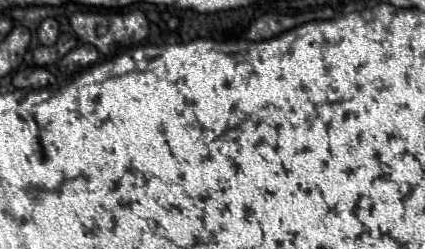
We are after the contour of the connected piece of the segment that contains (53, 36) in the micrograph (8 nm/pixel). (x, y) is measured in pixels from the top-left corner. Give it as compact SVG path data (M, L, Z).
M53 18L43 20L41 26L39 26L39 42L41 42L43 46L55 44L55 40L57 40L57 32L59 32L59 26L57 26L57 22L55 22Z

